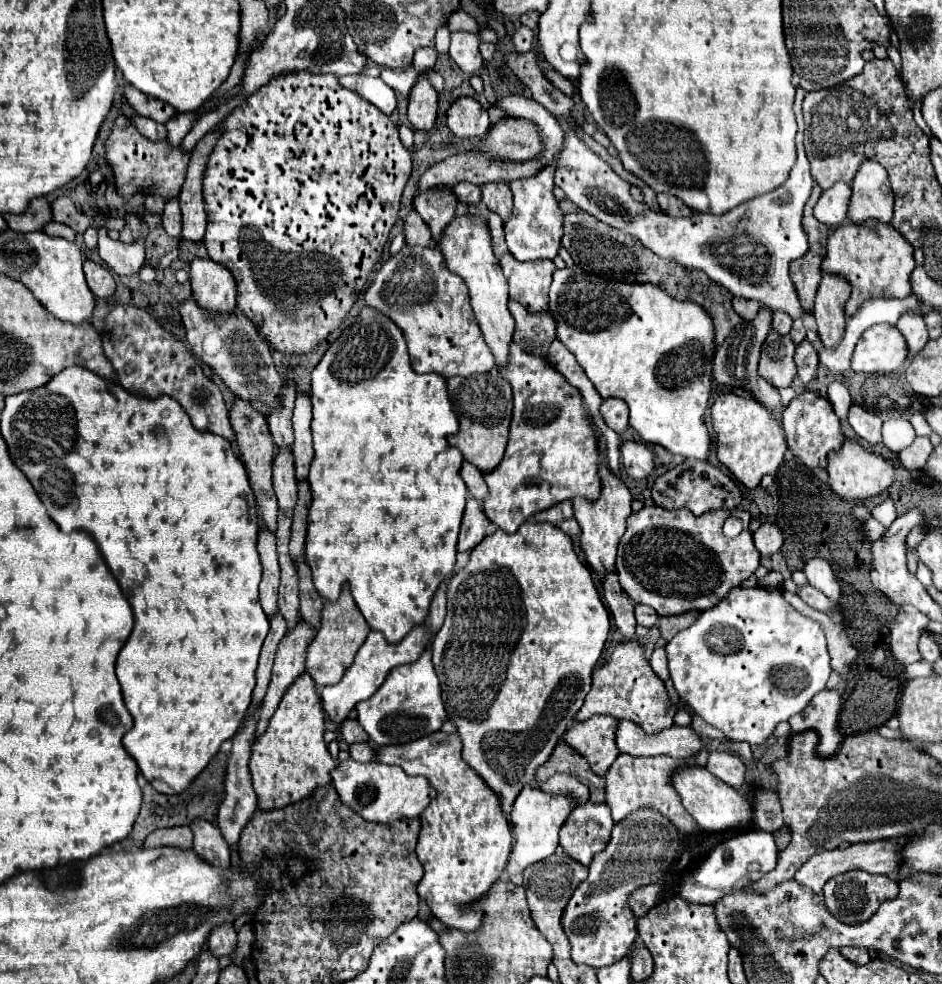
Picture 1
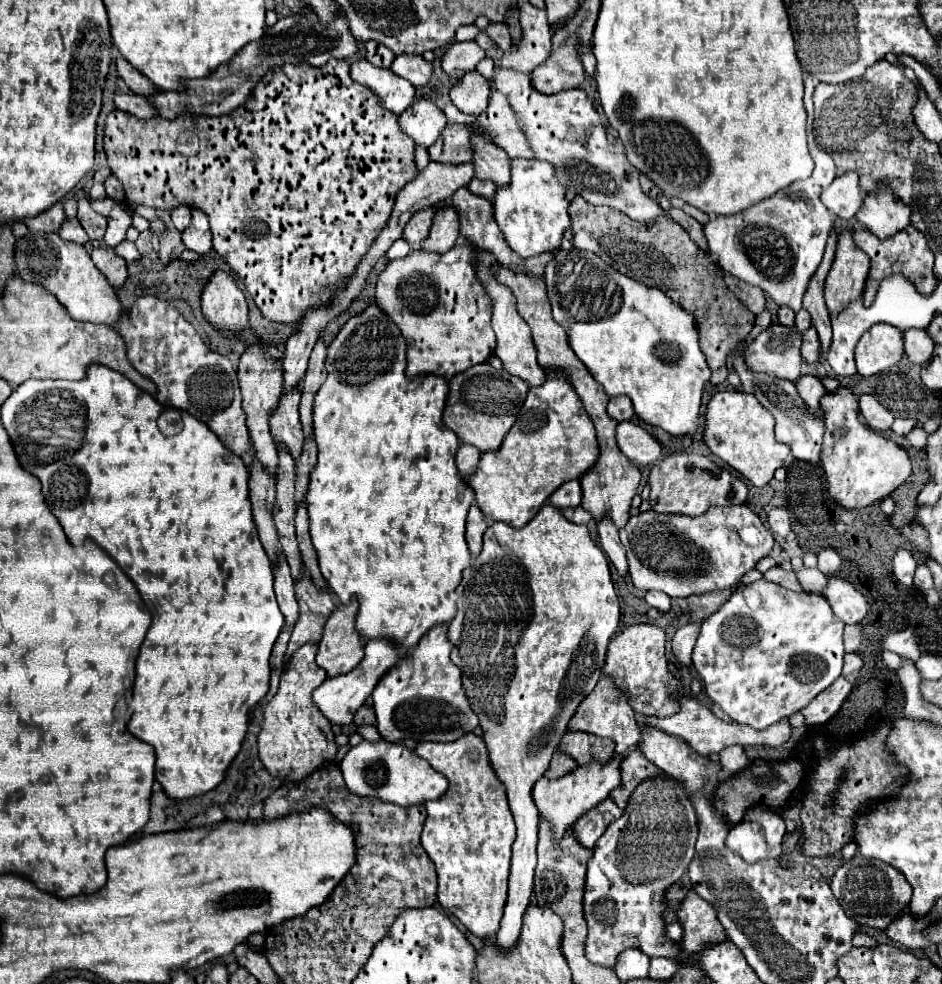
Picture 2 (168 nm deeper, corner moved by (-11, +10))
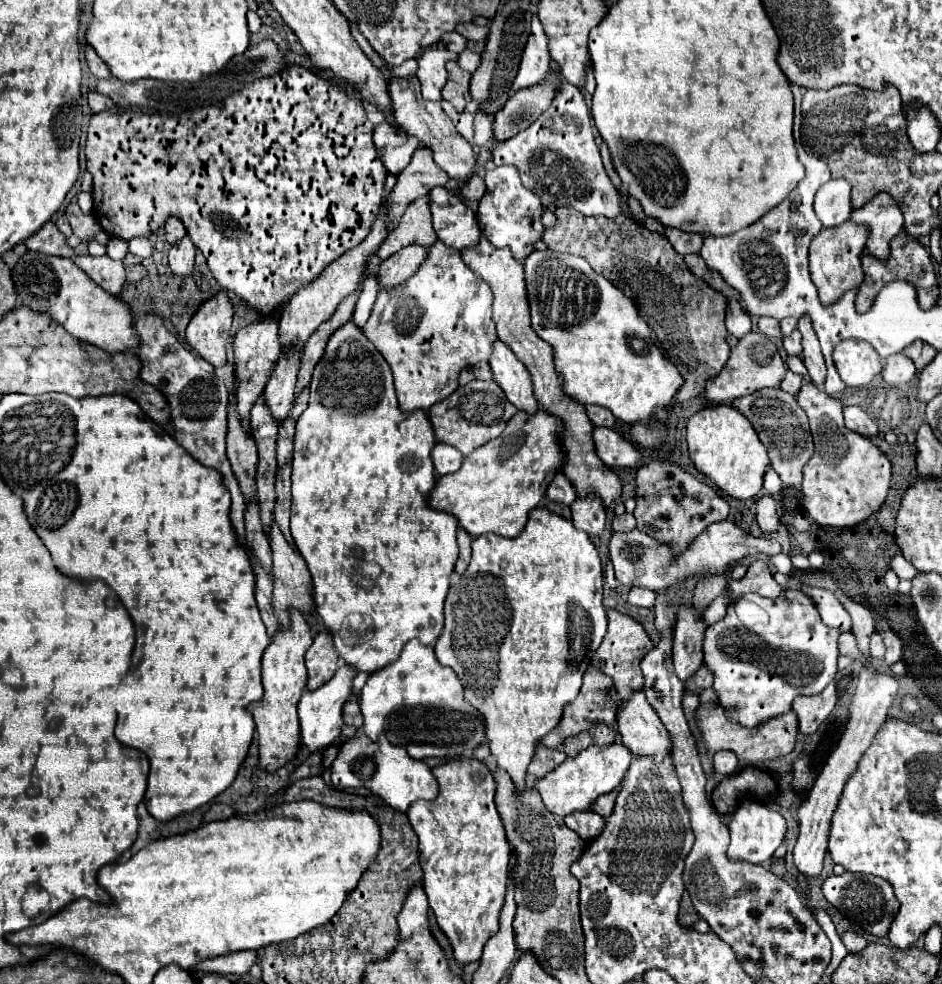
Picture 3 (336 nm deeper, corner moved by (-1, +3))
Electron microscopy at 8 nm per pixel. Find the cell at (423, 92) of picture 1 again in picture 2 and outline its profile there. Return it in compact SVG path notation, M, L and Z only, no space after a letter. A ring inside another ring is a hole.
M422 98L398 116L398 124L402 132L414 140L416 146L428 148L446 128L446 116L434 102Z

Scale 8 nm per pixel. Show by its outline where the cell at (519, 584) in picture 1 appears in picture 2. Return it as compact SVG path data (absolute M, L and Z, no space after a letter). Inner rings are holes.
M544 504L524 528L512 528L504 522L488 526L484 532L484 548L464 570L456 594L458 614L448 628L452 662L462 670L466 696L480 718L492 768L506 786L508 804L518 828L512 846L508 902L496 934L496 946L502 952L510 952L518 944L522 916L530 906L534 886L538 808L532 798L532 786L544 776L578 704L594 690L602 676L606 646L620 622L620 602L614 592L606 554L594 544L588 528L566 520L562 512L550 504Z

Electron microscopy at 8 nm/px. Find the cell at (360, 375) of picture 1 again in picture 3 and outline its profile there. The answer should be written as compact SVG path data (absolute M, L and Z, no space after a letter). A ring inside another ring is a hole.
M348 321L340 329L336 329L326 345L326 351L320 359L320 363L314 369L312 381L310 381L310 403L306 411L300 415L296 423L296 437L294 437L294 459L292 459L292 521L290 521L290 531L296 543L296 549L304 557L312 581L314 581L314 601L316 601L316 615L324 621L326 629L334 633L334 645L338 655L354 665L358 671L378 671L392 663L396 657L400 657L404 645L410 639L418 639L424 645L434 645L436 639L440 637L442 625L444 625L444 599L448 595L450 587L450 575L454 571L454 563L458 559L458 545L456 545L456 529L458 529L458 519L450 513L436 511L428 505L430 493L436 485L436 473L432 465L432 449L436 445L434 439L434 429L430 425L430 419L426 411L412 411L406 413L398 407L398 399L394 393L394 383L392 383L392 371L388 363L384 361L382 353L374 349L372 341L362 333L358 325ZM336 363L344 363L346 367L336 369ZM332 379L332 381L330 381ZM362 563L376 563L380 567L380 573L364 573L358 571Z

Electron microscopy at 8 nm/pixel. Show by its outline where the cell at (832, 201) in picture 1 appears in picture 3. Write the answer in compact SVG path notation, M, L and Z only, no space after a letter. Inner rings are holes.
M830 179L820 187L814 199L814 211L824 227L836 227L850 219L850 183L846 179Z

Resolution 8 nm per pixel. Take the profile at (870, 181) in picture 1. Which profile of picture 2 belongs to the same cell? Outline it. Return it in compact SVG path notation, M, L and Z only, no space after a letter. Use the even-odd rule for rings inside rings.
M888 190L876 192L864 198L864 204L856 212L856 218L860 224L864 224L866 230L876 234L880 240L886 240L902 228L910 226L910 206L894 198Z

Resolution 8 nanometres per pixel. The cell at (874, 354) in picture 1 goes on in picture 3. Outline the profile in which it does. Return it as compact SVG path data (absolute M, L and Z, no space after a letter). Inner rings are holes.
M844 341L832 353L834 365L848 387L862 387L882 371L880 355L868 341Z

